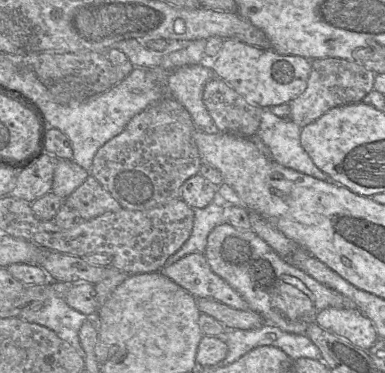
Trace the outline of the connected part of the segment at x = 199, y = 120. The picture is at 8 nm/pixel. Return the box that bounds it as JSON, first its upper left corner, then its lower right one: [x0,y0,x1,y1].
[167,64,217,133]

